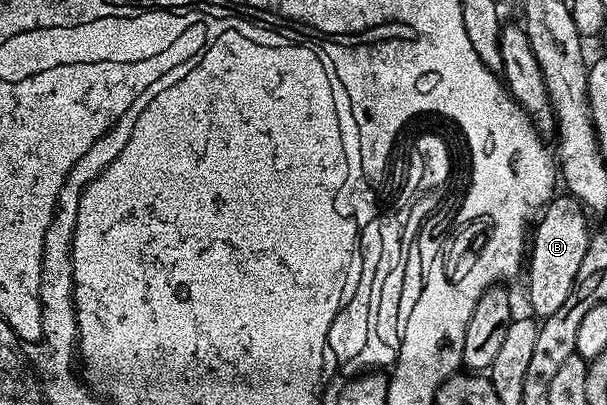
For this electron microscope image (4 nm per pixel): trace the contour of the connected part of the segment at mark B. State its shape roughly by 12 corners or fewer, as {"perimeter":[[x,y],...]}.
{"perimeter":[[553,197],[530,234],[528,306],[554,316],[576,283],[590,229]]}

